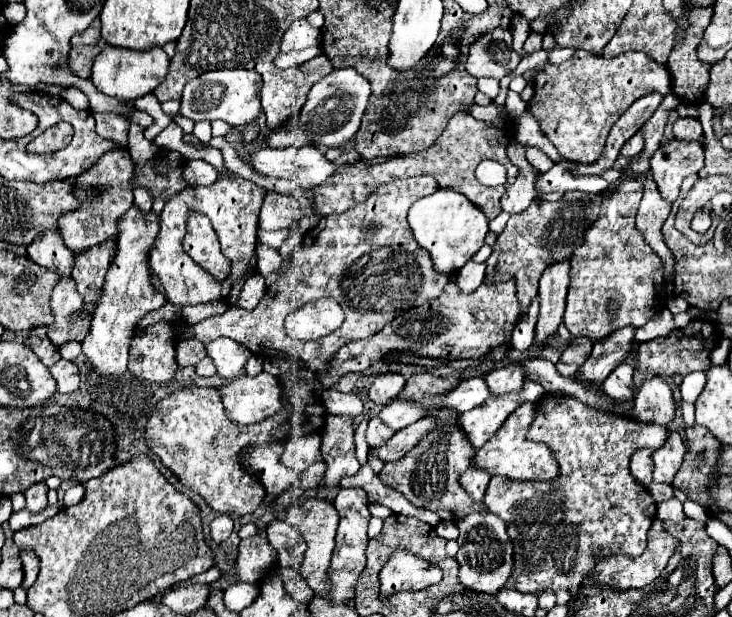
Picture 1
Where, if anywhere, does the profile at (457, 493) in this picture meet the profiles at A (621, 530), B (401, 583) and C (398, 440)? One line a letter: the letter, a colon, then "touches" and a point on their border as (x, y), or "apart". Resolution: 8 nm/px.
A: touches (485, 505)
B: apart
C: touches (414, 446)

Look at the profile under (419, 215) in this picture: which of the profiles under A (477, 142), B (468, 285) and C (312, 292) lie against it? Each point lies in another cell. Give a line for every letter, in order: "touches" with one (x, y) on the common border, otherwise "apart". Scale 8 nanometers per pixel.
A: touches (468, 200)
B: touches (462, 267)
C: touches (416, 240)

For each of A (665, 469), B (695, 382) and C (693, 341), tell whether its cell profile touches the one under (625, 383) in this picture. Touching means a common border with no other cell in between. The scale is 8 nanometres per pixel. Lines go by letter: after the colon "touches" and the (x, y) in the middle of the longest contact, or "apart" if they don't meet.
A: apart
B: apart
C: touches (633, 381)

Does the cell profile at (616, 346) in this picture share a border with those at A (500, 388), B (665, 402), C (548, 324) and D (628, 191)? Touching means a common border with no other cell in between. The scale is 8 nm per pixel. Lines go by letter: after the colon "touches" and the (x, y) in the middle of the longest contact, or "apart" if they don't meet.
A: apart
B: apart
C: apart
D: touches (614, 331)

